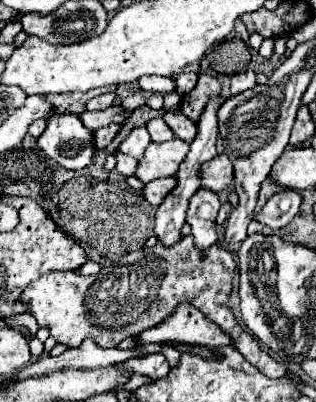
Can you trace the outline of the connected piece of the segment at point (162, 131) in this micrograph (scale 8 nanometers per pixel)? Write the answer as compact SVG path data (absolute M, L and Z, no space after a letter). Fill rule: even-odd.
M161 117L151 119L151 121L147 123L147 131L149 131L149 135L151 135L151 139L153 139L155 143L173 139L173 131L171 131L169 127L165 127L165 121L163 121Z

